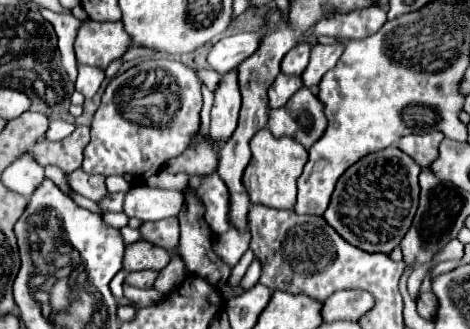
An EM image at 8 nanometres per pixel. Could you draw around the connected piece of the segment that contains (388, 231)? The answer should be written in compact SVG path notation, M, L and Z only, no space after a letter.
M390 146L360 158L336 182L324 218L350 244L366 252L392 252L404 238L418 208L420 166L400 148Z

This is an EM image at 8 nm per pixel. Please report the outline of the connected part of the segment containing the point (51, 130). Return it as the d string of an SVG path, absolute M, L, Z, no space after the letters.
M50 120L50 126L46 130L46 140L62 140L66 138L76 126L68 124L64 120Z

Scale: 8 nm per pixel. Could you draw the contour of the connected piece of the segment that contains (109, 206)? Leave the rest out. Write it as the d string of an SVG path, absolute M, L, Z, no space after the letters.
M114 192L114 194L108 194L106 198L102 198L102 202L96 202L96 204L104 212L122 212L122 200L124 200L124 192Z

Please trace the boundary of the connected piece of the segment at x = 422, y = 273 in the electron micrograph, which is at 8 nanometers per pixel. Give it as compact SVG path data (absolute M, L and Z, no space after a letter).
M432 263L420 265L413 270L410 277L408 278L407 290L414 301L416 301L420 286L431 267Z

